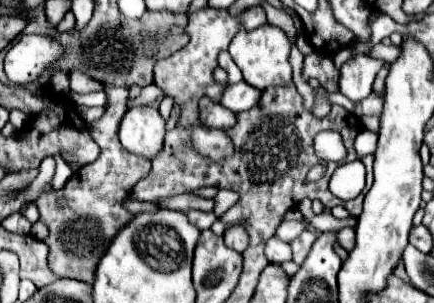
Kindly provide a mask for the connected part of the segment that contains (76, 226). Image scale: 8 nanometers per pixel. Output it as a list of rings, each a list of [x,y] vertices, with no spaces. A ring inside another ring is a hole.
[[[105,87],[105,93],[109,99],[107,111],[101,119],[89,125],[91,137],[101,147],[99,159],[75,171],[61,191],[51,191],[37,203],[41,221],[49,227],[49,237],[45,243],[49,245],[51,269],[59,277],[85,283],[91,283],[91,267],[95,267],[99,255],[103,255],[103,251],[107,249],[111,235],[115,235],[115,231],[119,231],[119,227],[123,227],[123,223],[131,219],[131,213],[121,205],[123,199],[129,197],[131,187],[151,169],[151,163],[145,157],[129,153],[117,137],[119,119],[123,117],[123,111],[127,111],[129,91],[125,87]],[[59,195],[65,195],[69,199],[63,209],[57,207]]]

